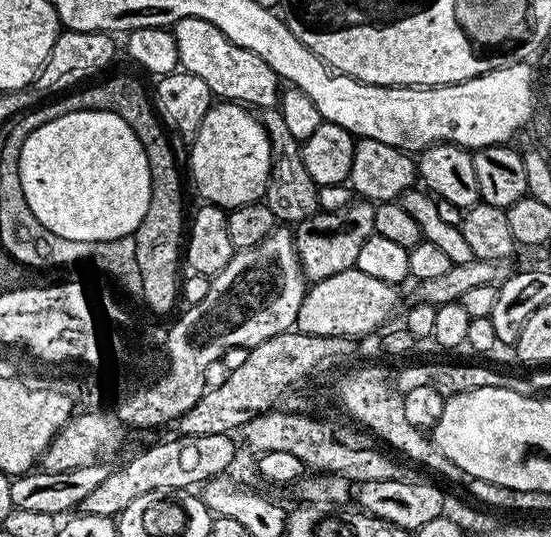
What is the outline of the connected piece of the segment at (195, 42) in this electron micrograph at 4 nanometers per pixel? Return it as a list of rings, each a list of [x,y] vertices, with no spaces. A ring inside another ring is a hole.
[[[188,18],[176,22],[172,26],[176,38],[178,63],[181,71],[196,74],[196,78],[204,78],[211,97],[222,102],[233,102],[249,106],[254,110],[278,108],[280,104],[280,78],[260,54],[252,54],[252,50],[244,50],[236,46],[212,22],[204,22],[196,18]]]

